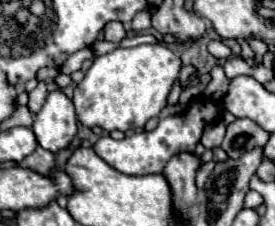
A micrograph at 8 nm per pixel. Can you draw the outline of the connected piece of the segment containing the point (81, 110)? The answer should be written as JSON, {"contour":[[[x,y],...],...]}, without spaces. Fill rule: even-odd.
{"contour":[[[138,45],[132,49],[114,49],[94,59],[86,77],[74,89],[76,117],[84,127],[102,127],[104,131],[132,131],[144,127],[148,119],[158,117],[166,107],[170,89],[174,87],[182,61],[178,53],[166,45]]]}

